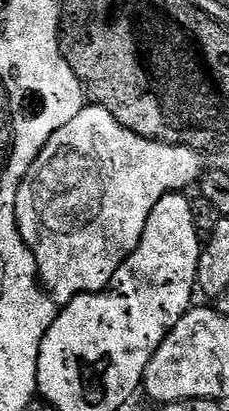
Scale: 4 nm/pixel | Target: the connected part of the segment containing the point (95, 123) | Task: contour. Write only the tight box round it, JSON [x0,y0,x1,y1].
[16,106,206,306]

